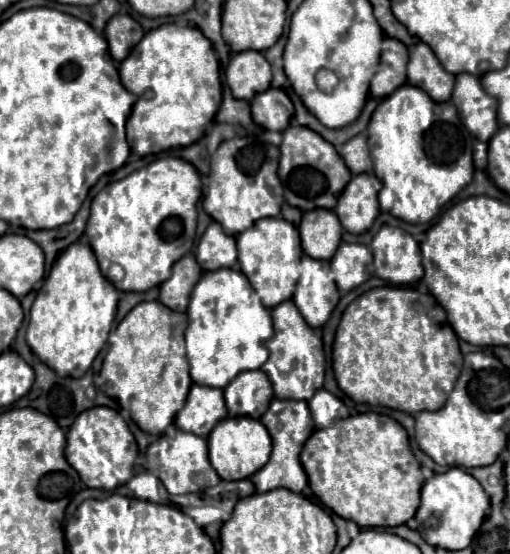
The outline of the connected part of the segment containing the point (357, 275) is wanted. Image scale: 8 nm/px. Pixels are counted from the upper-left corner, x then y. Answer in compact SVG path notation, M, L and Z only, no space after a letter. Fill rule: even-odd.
M341 243L331 259L331 269L341 293L365 283L373 273L371 249L359 243Z

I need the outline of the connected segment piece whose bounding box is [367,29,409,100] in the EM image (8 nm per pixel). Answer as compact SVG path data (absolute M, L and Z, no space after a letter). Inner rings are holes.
M382 29L381 33L383 33L381 55L375 65L375 73L369 81L367 100L370 98L385 99L397 87L407 83L407 73L405 73L405 65L409 61L407 47L401 41L387 37Z

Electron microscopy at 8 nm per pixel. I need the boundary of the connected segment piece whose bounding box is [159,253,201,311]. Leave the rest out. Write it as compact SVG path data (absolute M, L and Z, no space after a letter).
M189 253L173 265L173 275L161 285L159 301L173 311L187 311L193 285L201 277L201 267Z

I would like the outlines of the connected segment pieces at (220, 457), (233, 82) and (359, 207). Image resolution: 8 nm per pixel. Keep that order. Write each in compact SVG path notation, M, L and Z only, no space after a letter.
M227 417L217 423L213 433L207 437L209 443L209 461L225 481L239 481L251 477L261 469L271 455L271 437L263 423L251 417Z
M245 51L235 53L225 71L227 85L235 99L249 101L253 95L263 93L271 85L271 67L263 53Z
M373 173L353 175L341 193L337 207L333 209L345 231L359 235L373 225L379 215L377 193L381 187L381 181Z

